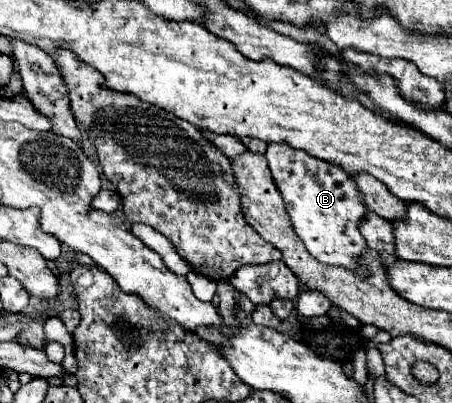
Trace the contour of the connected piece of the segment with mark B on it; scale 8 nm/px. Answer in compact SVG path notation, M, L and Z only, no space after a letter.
M286 143L268 145L266 159L272 179L284 199L292 227L304 241L308 253L324 265L338 265L358 275L366 275L360 257L368 245L364 243L358 225L360 219L368 215L368 209L364 207L364 199L360 199L360 191L356 191L352 177L340 167L314 159L304 151L288 147Z

